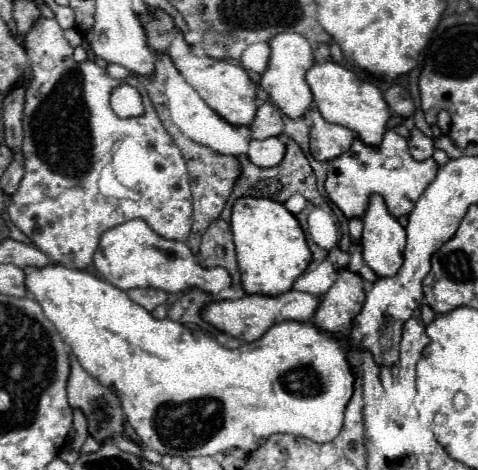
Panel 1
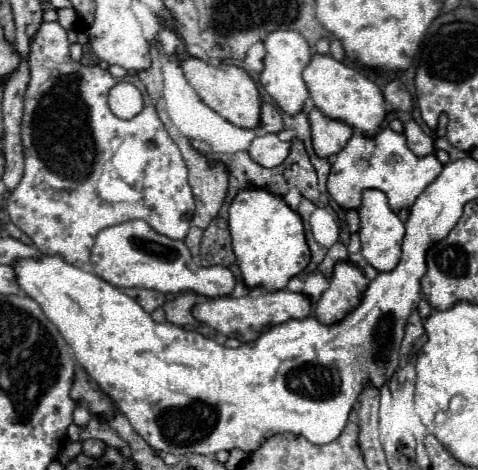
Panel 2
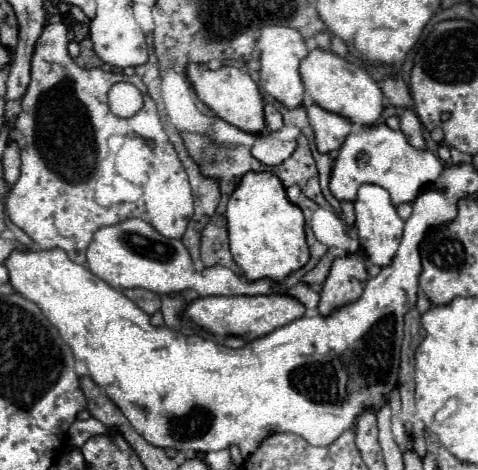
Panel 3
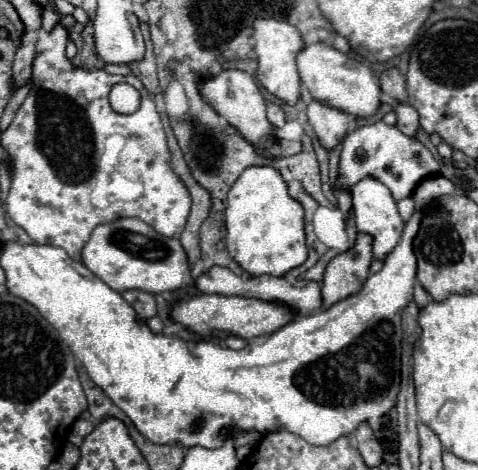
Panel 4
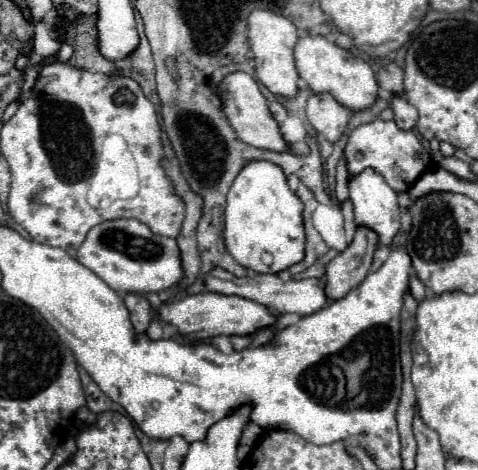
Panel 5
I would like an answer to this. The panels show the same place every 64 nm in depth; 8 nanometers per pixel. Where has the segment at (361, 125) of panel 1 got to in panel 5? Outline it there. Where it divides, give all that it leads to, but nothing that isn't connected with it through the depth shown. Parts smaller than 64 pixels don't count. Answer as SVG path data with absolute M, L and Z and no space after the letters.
M310 34L300 36L300 40L294 48L294 56L296 56L298 74L306 82L310 92L314 92L314 94L328 92L336 98L336 102L344 104L352 112L372 108L372 104L376 102L378 82L374 78L374 70L362 58L352 56L348 50L336 46L334 42L326 40L324 36L310 36Z

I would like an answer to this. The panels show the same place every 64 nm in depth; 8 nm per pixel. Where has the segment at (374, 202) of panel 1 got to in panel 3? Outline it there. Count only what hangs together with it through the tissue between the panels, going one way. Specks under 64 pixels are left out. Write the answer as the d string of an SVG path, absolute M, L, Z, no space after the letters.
M364 184L358 190L358 198L354 202L354 208L356 208L356 228L358 228L358 236L360 236L360 246L364 248L366 258L372 264L380 266L380 268L388 266L392 262L396 250L398 250L400 238L402 238L402 230L404 230L404 222L398 216L396 208L392 206L390 194L384 188L380 188L380 186Z

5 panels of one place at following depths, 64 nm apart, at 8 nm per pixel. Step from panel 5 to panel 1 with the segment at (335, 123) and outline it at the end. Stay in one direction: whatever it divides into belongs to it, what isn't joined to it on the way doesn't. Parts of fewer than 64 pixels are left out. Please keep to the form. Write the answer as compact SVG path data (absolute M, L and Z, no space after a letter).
M316 108L310 110L310 116L312 116L310 154L318 162L332 160L332 158L344 154L352 146L352 142L356 140L356 134L352 130L326 122Z

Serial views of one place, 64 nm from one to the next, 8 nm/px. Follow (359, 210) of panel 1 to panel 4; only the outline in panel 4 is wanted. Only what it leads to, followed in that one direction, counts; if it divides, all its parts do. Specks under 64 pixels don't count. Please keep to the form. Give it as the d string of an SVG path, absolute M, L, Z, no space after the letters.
M376 122L376 124L360 126L344 138L340 164L338 164L338 178L334 186L336 190L344 188L344 192L350 192L354 184L370 176L380 180L384 186L388 186L394 200L398 202L402 198L412 196L412 192L422 180L436 174L440 174L440 162L432 156L432 152L422 142L408 138L396 126Z

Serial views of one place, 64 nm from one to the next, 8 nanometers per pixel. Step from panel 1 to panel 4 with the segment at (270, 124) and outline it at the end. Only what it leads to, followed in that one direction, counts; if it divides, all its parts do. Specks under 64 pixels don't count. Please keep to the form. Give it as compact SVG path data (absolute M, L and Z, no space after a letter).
M268 104L268 120L274 128L282 128L284 126L284 112L280 106L276 104Z

